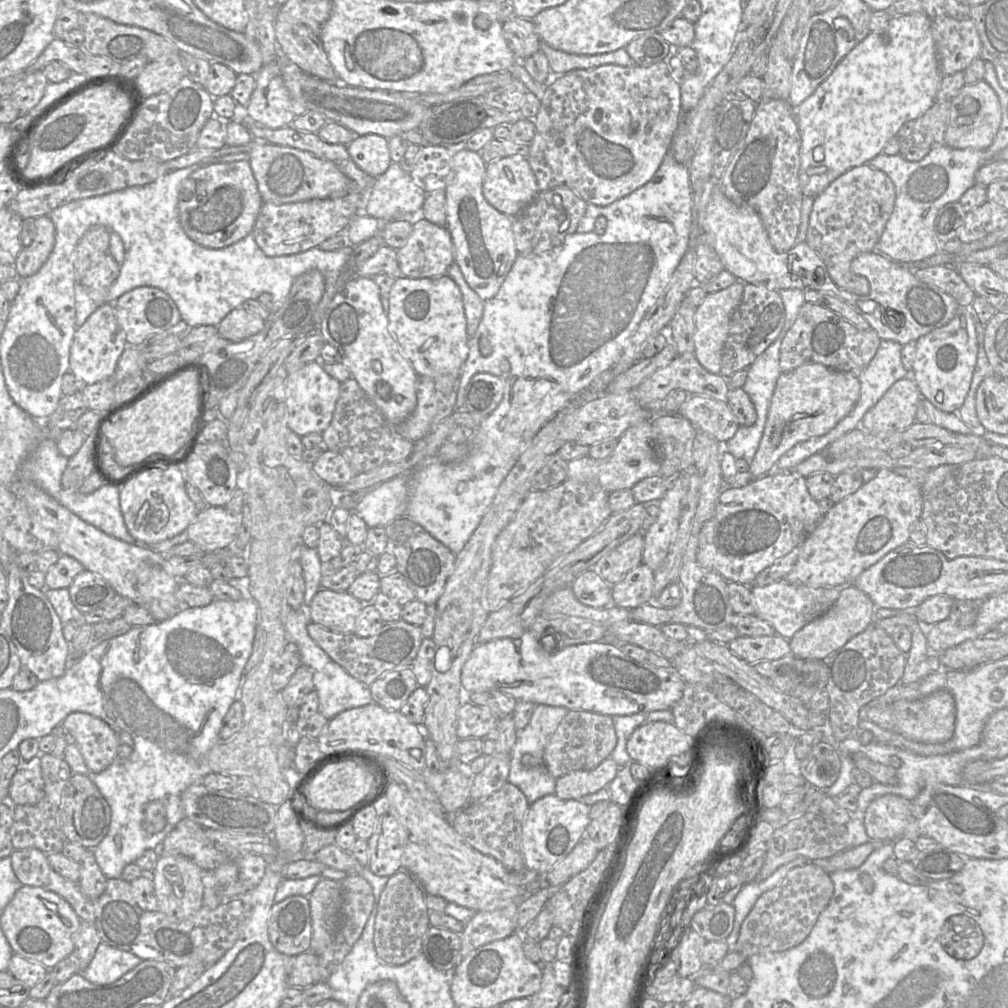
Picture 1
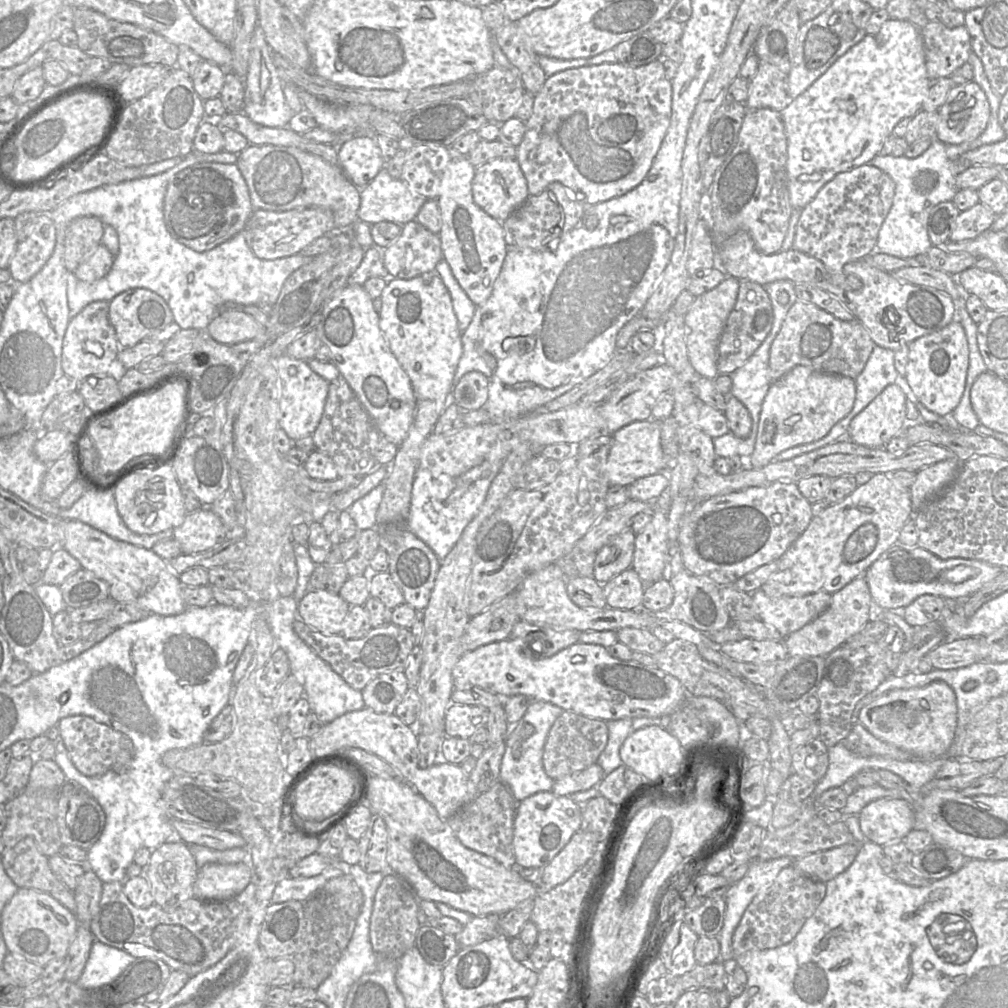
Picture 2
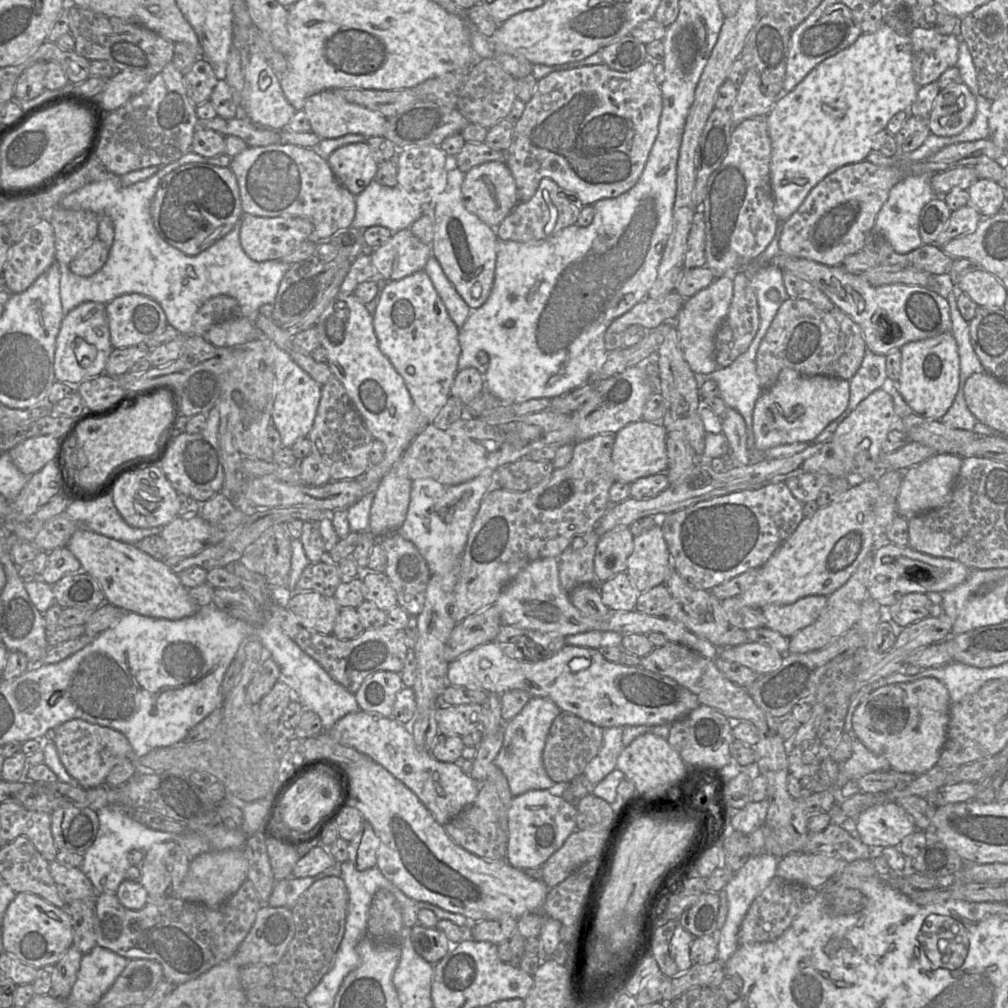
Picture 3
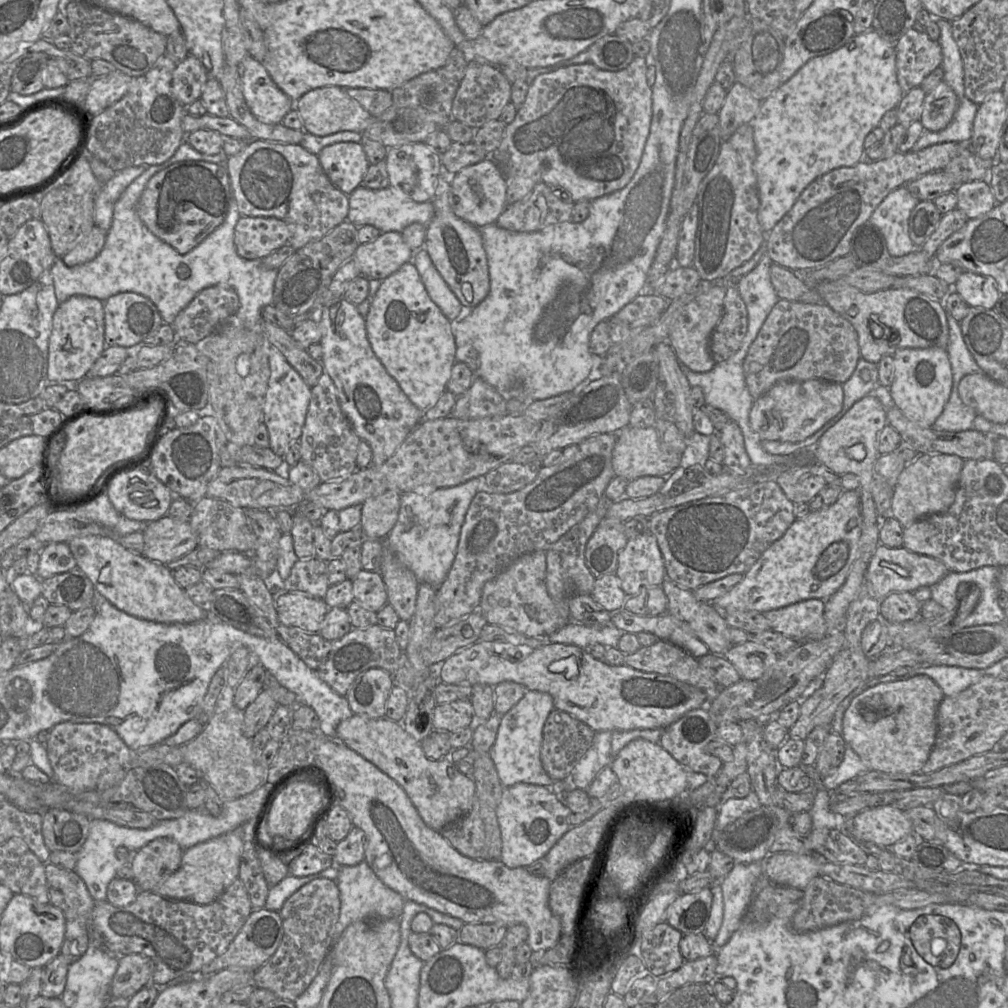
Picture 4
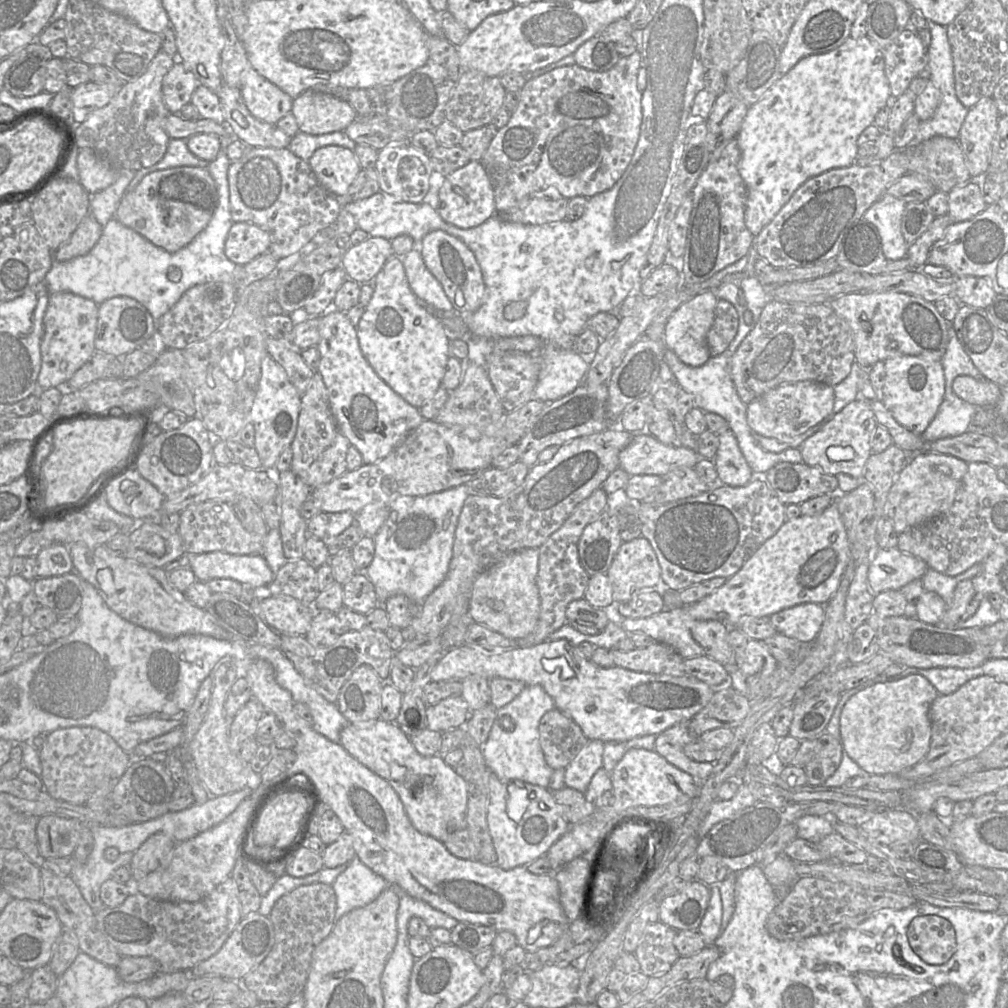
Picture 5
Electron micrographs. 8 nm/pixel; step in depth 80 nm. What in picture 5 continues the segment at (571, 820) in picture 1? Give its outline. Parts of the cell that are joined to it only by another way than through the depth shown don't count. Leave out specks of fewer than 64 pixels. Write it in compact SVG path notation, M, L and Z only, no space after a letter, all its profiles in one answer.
M491 773L489 778L489 804L487 808L487 824L490 836L493 841L493 845L497 854L496 865L504 870L510 870L518 866L527 866L532 863L537 858L546 855L549 848L567 831L568 821L564 817L564 808L558 804L554 798L553 793L548 790L548 788L543 788L538 785L533 785L520 780L513 781L501 781L493 773Z

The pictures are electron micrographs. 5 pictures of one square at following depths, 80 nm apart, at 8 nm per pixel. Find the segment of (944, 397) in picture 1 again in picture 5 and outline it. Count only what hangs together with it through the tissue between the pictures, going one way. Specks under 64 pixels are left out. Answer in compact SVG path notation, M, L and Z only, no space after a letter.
M900 355L884 361L886 378L880 392L880 400L895 420L921 435L935 417L945 393L945 375L942 362L921 356Z

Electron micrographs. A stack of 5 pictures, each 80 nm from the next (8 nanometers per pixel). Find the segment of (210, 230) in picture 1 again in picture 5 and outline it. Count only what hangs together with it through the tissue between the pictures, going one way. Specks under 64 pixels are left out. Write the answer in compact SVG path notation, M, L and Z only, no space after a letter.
M178 166L146 175L121 199L114 218L155 246L176 252L188 245L209 223L219 203L217 185L206 167Z

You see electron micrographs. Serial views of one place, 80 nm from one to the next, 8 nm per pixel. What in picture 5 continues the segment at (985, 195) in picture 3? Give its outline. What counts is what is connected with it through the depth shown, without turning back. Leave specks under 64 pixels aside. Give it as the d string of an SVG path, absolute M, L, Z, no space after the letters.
M970 180L956 186L948 194L948 216L953 223L970 220L987 208L980 181Z

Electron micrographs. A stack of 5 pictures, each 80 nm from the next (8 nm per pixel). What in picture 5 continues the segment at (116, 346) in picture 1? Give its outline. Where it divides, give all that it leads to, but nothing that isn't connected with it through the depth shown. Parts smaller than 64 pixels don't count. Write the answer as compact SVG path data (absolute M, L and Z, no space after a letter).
M71 292L49 294L43 318L43 335L40 343L41 368L37 378L39 390L57 387L67 381L96 351L95 334L98 306L94 301Z

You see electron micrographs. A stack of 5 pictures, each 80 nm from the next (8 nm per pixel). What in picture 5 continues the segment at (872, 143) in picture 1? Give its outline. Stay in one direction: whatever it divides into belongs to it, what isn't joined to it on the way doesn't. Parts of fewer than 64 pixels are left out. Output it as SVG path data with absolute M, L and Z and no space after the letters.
M867 37L858 39L848 38L837 48L821 54L808 55L797 62L786 74L782 75L754 104L749 106L736 139L741 151L741 158L738 163L738 171L747 188L747 201L745 207L745 224L749 231L756 236L789 201L792 194L809 178L819 175L827 170L845 167L853 164L857 159L857 139L861 132L874 123L877 112L886 104L889 104L891 90L888 79L884 72L884 58L882 50L871 42Z

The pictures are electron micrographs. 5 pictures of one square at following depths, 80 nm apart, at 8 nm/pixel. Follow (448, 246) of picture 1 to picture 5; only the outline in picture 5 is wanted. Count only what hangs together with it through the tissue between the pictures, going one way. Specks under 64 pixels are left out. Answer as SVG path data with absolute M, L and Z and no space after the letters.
M369 237L360 244L351 246L342 259L341 267L348 279L359 284L373 283L385 262L393 255L390 240Z

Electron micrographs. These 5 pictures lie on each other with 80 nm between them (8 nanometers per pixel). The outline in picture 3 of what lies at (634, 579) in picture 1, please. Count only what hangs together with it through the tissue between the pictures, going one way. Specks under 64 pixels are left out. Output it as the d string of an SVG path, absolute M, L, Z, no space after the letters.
M626 572L616 574L599 584L598 589L602 602L612 612L635 610L636 602L641 594L630 582Z

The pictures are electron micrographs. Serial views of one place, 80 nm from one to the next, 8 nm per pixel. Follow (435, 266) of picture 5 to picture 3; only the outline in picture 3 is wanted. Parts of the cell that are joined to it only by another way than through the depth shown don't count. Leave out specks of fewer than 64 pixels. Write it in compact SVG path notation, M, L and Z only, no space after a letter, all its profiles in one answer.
M456 166L448 170L446 185L433 201L435 228L433 241L430 245L432 255L439 261L443 271L455 286L457 292L471 309L477 309L487 301L494 285L499 238L495 228L487 225L465 208L461 189L464 177L465 173Z

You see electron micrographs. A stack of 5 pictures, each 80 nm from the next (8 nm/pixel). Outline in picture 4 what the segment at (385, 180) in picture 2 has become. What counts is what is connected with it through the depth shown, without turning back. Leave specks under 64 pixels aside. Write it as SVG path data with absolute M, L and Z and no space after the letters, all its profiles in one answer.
M358 187L349 196L349 213L347 219L355 226L372 225L381 233L402 232L413 223L429 224L434 218L434 207L432 203L419 203L403 195L395 188L387 187L380 190L373 190L365 187Z

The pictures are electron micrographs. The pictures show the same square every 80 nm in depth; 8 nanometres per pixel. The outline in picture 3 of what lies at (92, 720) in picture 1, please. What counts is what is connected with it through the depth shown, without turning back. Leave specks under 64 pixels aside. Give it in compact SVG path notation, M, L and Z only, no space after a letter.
M81 719L66 721L55 729L54 745L67 773L82 788L103 786L110 769L123 758L132 758L133 749L119 731Z

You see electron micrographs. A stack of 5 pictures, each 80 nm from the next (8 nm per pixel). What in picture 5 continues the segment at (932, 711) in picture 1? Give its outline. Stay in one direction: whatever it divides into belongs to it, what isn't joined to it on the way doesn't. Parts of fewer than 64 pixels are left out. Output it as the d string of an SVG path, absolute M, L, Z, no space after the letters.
M921 675L876 683L854 694L845 703L840 716L840 741L843 750L866 774L898 775L920 762L931 743L929 709L939 695Z

